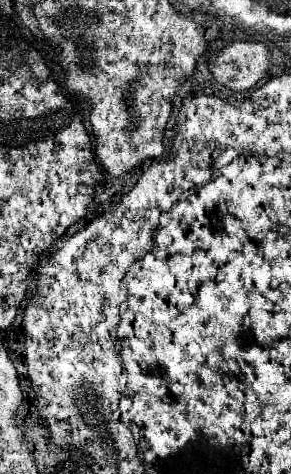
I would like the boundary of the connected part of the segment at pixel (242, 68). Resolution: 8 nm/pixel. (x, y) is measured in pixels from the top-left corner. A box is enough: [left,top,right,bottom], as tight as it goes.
[209,41,269,91]

